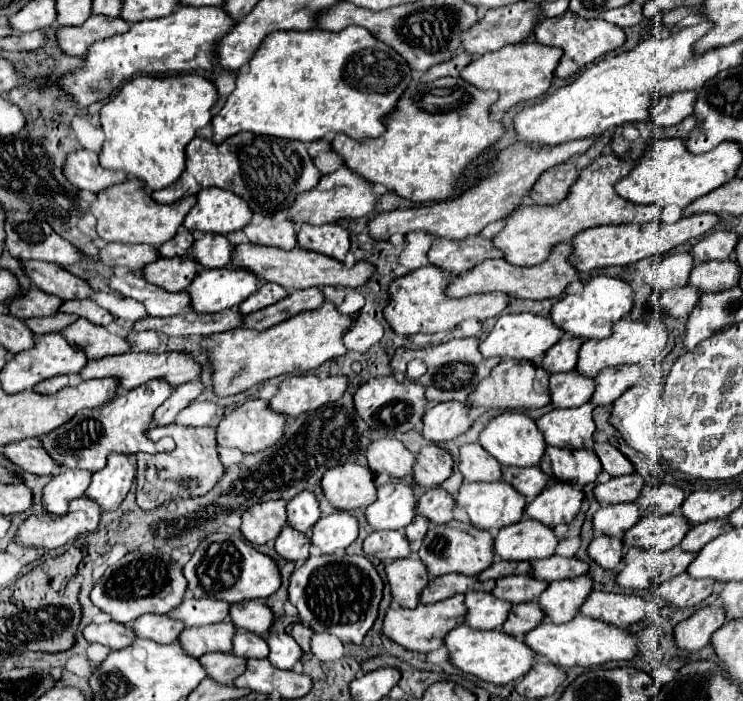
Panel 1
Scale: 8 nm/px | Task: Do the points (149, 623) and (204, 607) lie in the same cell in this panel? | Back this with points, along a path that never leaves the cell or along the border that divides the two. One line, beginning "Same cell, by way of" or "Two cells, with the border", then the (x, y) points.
Two cells, with the border (169, 614), (170, 618), (181, 620), (187, 627)

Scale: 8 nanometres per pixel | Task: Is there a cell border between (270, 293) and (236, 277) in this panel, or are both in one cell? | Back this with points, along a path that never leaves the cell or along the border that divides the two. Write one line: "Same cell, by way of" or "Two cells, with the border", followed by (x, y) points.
Two cells, with the border (237, 308), (250, 294), (256, 292), (261, 283), (263, 283)

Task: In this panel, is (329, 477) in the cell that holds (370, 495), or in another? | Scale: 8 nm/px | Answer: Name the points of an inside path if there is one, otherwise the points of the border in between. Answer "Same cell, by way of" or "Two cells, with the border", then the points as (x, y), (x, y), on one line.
Same cell, by way of (360, 492), (345, 481)

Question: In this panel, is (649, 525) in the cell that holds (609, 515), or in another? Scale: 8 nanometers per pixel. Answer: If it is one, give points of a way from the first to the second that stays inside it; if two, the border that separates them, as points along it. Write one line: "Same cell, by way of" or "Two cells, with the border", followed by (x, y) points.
Two cells, with the border (623, 539), (624, 534), (626, 534), (626, 532), (628, 532), (630, 528), (633, 528), (645, 515)

